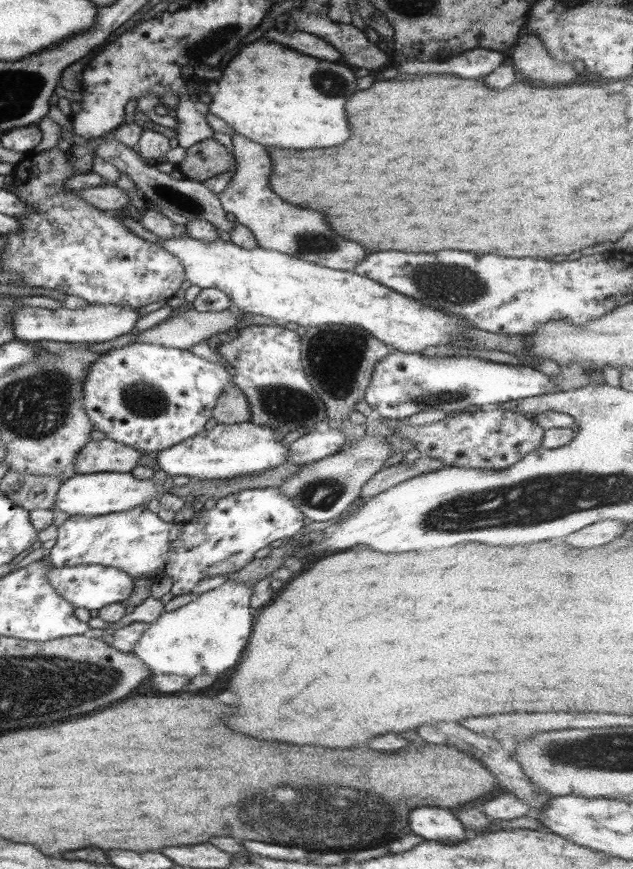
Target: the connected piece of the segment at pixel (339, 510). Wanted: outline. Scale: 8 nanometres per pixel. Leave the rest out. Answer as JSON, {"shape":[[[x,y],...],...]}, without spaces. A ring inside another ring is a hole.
{"shape":[[[364,433],[362,438],[346,443],[339,453],[316,462],[301,464],[300,469],[294,475],[286,477],[277,489],[294,502],[294,506],[305,518],[314,522],[336,519],[350,508],[350,504],[359,500],[360,488],[376,472],[382,470],[390,454],[392,454],[392,445],[386,441],[386,437]]]}

